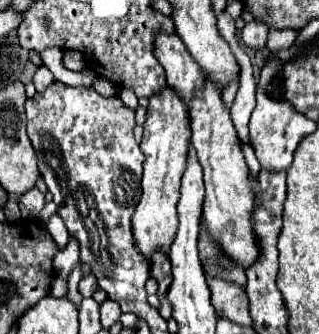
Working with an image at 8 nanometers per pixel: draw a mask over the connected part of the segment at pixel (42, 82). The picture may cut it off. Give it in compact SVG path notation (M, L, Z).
M39 67L37 73L35 73L35 77L33 77L33 85L35 85L35 89L37 89L37 91L43 91L43 89L47 89L51 83L53 83L53 75L51 75L51 71L49 71L47 67Z

